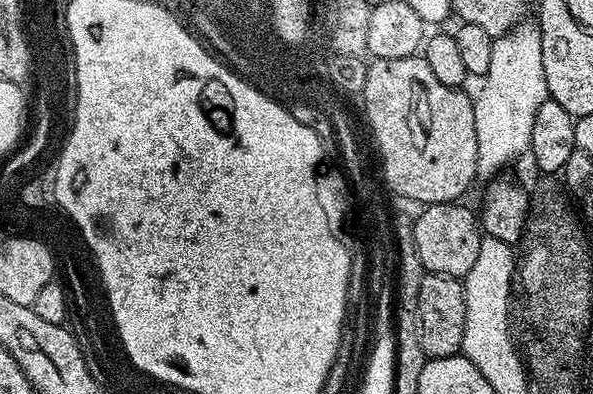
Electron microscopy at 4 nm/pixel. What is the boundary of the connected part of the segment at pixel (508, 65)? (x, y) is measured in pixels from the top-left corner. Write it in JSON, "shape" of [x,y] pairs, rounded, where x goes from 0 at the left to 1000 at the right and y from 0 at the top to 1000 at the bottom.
{"shape":[[[880,56],[855,89],[833,99],[828,168],[809,206],[811,236],[803,236],[798,259],[801,340],[808,360],[804,442],[811,452],[836,449],[843,426],[892,386],[902,289],[909,289],[909,269],[926,251],[922,198],[916,188],[912,74],[904,58],[892,58]]]}

